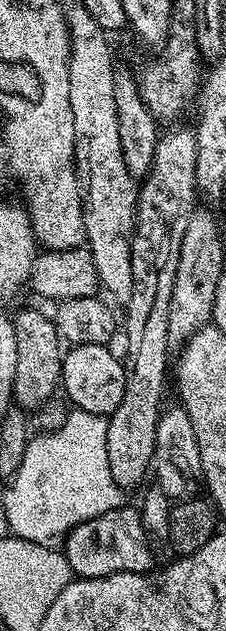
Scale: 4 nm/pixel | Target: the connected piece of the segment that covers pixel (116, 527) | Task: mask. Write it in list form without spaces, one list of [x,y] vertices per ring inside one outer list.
[[[120,507],[105,515],[89,519],[72,529],[65,538],[65,556],[76,578],[108,577],[114,573],[147,573],[155,557],[151,554],[152,538],[143,526],[138,508]]]

